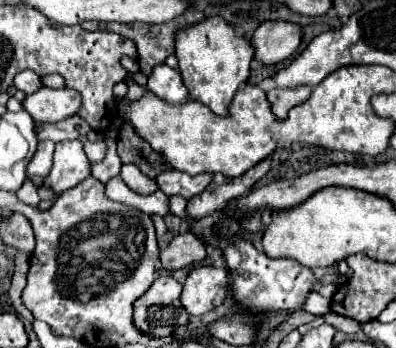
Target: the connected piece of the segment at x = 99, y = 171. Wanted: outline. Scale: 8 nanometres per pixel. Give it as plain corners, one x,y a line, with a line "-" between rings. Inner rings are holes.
106,138
106,144
108,144
106,158
102,162
92,164
92,176
96,180
100,180
100,182
108,182
110,178
118,176
120,174
120,166
122,166
122,162
120,162
120,158
116,154
116,140
108,140

